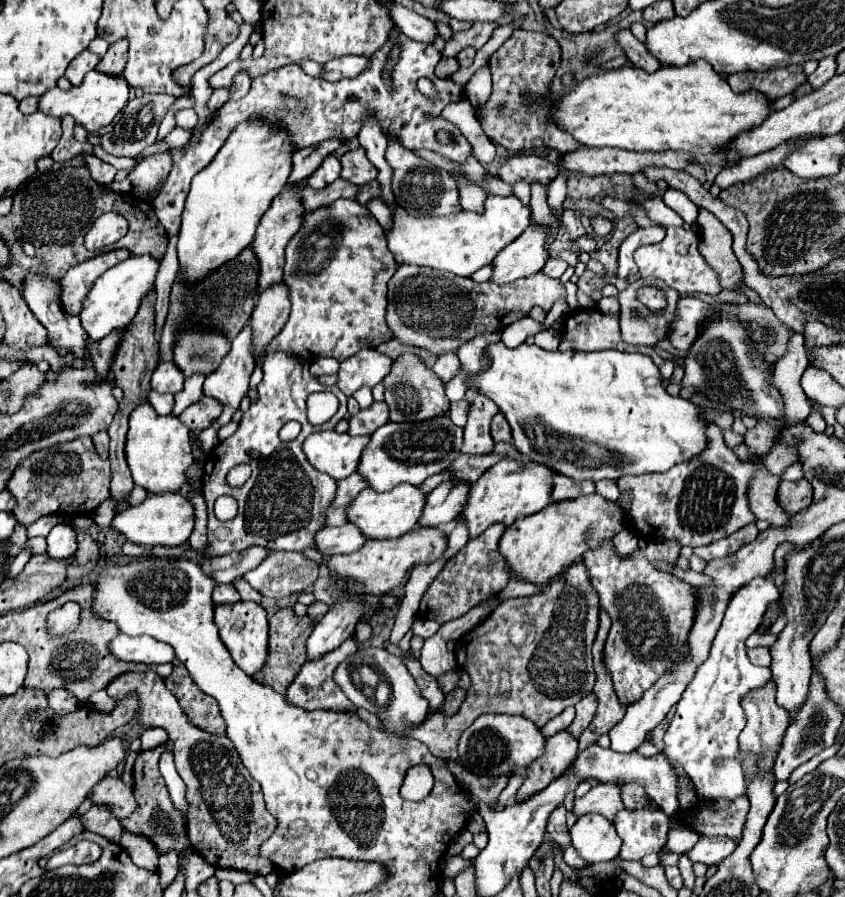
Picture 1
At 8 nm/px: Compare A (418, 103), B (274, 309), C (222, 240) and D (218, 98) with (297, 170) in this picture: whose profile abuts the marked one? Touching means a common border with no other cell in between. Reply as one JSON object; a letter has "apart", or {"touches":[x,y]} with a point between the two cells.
{"A":{"touches":[320,142]},"B":"apart","C":{"touches":[290,168]},"D":"apart"}

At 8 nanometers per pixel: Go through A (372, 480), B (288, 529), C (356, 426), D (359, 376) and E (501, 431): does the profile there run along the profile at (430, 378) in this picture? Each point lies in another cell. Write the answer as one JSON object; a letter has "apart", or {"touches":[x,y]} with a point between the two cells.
{"A":{"touches":[416,421]},"B":"apart","C":{"touches":[387,410]},"D":{"touches":[389,372]},"E":"apart"}

